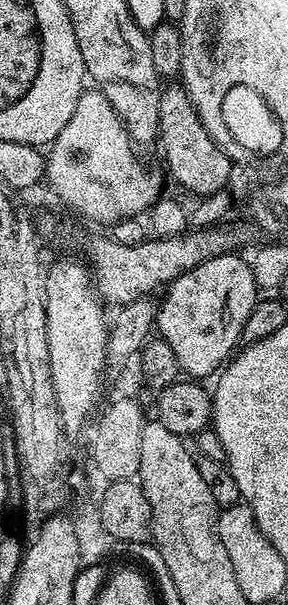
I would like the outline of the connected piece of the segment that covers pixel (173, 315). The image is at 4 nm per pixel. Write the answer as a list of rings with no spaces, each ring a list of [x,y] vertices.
[[[235,253],[218,255],[189,269],[169,284],[165,291],[167,296],[159,303],[158,338],[165,340],[169,349],[177,353],[180,372],[192,380],[203,381],[206,375],[214,376],[232,358],[233,352],[240,346],[245,321],[249,321],[249,313],[260,298],[261,292],[253,281],[250,262],[237,256]]]

